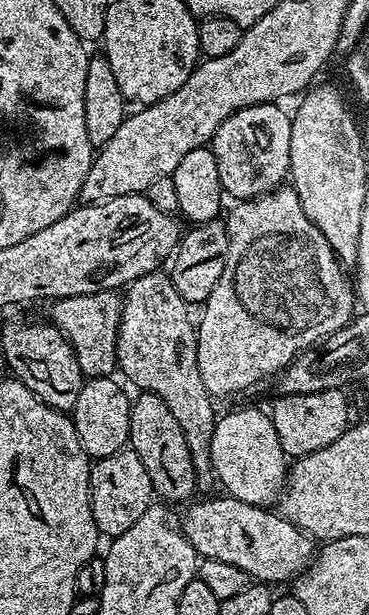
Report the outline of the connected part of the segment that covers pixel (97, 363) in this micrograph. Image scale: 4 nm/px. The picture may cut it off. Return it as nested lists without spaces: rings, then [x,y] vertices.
[[[105,290],[84,296],[60,298],[49,303],[49,321],[58,327],[76,352],[83,375],[87,379],[109,378],[118,365],[118,329],[122,315],[123,295],[116,290]]]

